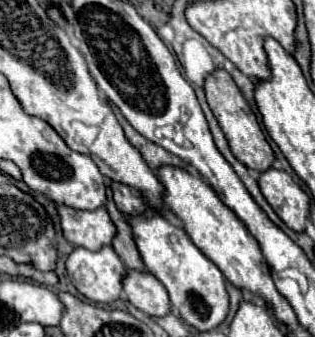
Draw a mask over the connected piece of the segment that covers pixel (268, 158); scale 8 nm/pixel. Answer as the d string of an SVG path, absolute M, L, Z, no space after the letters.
M215 70L205 80L205 94L207 94L207 102L209 102L215 118L219 120L221 130L225 132L225 138L227 138L235 158L239 162L243 162L247 168L251 168L251 170L255 170L259 174L265 172L267 168L271 168L271 164L275 160L275 154L273 154L269 142L265 140L265 134L263 134L263 130L261 130L261 126L257 122L257 116L253 114L249 102L239 92L233 78L225 70Z

